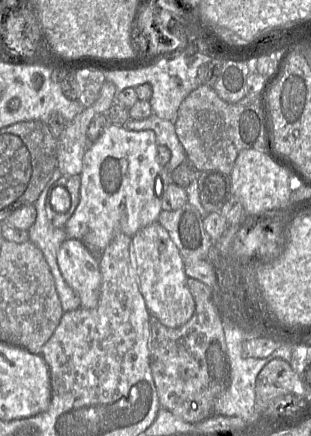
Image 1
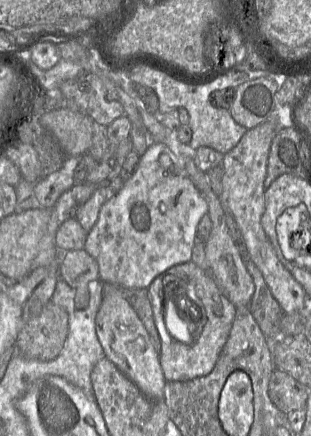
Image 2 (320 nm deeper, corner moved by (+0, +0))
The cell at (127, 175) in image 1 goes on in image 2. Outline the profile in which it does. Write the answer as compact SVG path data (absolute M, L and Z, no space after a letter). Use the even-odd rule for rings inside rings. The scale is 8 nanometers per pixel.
M151 142L123 187L101 207L95 226L88 232L84 250L96 260L102 283L148 289L157 276L172 266L192 261L197 226L207 213L208 204L190 179L184 162L164 143Z

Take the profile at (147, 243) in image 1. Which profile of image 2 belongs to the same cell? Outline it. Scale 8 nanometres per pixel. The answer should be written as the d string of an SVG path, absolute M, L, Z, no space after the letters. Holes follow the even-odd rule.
M193 261L172 266L157 276L148 287L148 293L153 310L154 322L161 342L161 349L159 351L160 364L167 382L187 381L208 375L215 367L219 355L229 337L233 321L236 316L236 306L233 305L225 296L216 281L211 277L210 273L207 273L199 268ZM171 291L179 292L179 296L177 297L182 298L178 298L178 302L180 302L180 300L186 300L186 303L183 302L183 307L178 308L175 305L176 297L174 301L171 300ZM188 303L195 305L196 308L198 308L198 306L200 307L200 310L197 309L194 312L195 319L202 319L201 309L204 310L206 317L206 323L203 329L194 338L192 338L189 333L189 322L191 320L184 318L182 315L182 313L186 313L183 310L186 308Z

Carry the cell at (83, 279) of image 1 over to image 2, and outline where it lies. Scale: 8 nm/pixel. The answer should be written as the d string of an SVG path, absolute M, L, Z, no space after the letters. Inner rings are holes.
M105 294L95 319L98 339L108 358L141 392L152 401L164 400L167 380L159 352L136 311L121 294Z

